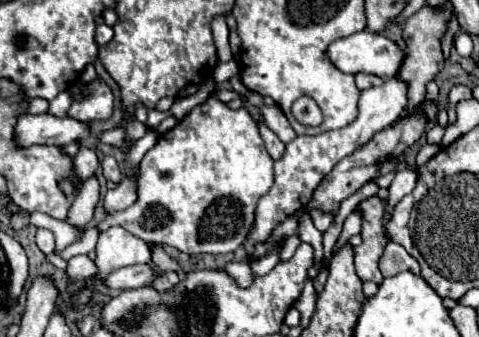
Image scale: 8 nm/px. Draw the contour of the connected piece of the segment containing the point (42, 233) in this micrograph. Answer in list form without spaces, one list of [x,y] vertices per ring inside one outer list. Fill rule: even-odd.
[[[37,229],[35,233],[35,239],[37,239],[37,247],[47,255],[47,253],[53,253],[55,251],[55,239],[53,239],[53,233],[49,229]]]

